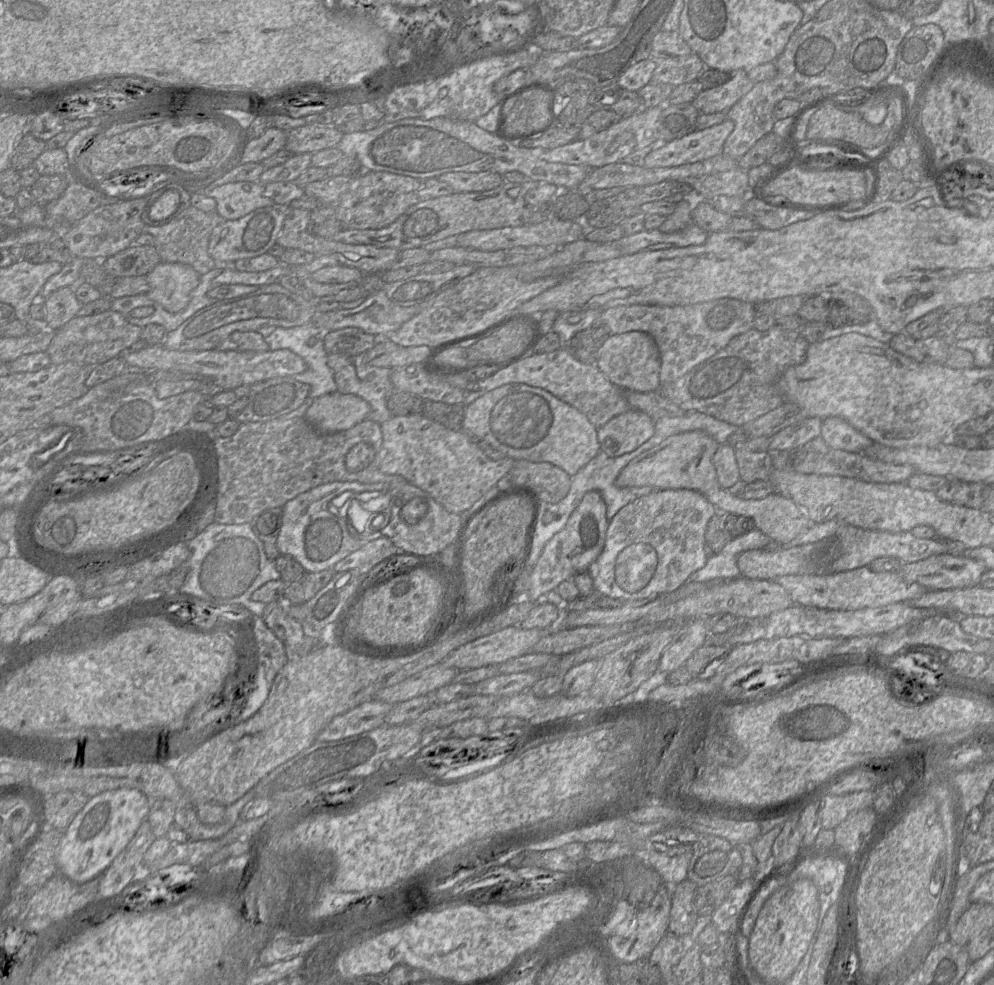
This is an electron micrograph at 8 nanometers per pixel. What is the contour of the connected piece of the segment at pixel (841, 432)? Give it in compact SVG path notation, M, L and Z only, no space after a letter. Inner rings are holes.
M828 417L822 421L821 437L829 447L850 453L863 453L874 443L839 417Z

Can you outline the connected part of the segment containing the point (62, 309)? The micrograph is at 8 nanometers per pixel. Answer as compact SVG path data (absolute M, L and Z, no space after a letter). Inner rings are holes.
M63 287L43 300L44 322L48 329L57 331L78 315L83 306L77 299L74 287Z

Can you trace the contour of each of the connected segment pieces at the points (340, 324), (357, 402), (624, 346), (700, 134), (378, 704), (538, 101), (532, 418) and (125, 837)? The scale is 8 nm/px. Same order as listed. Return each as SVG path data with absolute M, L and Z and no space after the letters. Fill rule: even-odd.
M381 289L362 302L356 308L353 309L337 309L328 312L318 312L314 314L312 322L324 333L330 331L339 330L347 327L355 327L363 330L368 334L372 334L379 339L386 338L386 335L395 332L401 328L401 326L412 319L416 314L421 311L421 305L412 305L408 307L401 307L393 303L386 293Z
M334 392L313 400L305 420L322 434L348 430L367 419L370 404L359 396Z
M630 331L608 336L602 343L596 366L606 378L622 390L659 392L661 359L654 339L645 332Z
M726 118L721 124L695 130L669 142L661 142L645 157L644 166L674 167L714 157L722 153L724 143L734 127L734 122Z
M380 700L364 702L344 714L335 716L319 732L316 741L339 741L379 728L385 724L385 716L393 707L394 705Z
M541 89L525 91L507 111L503 131L508 134L542 129L552 118L549 94Z
M519 383L506 384L484 394L464 408L462 431L470 438L486 441L514 460L548 462L573 476L600 452L597 429L588 418L542 388Z
M133 788L104 791L90 797L65 829L56 848L55 862L58 873L75 883L84 883L101 876L147 818L151 802L144 793Z

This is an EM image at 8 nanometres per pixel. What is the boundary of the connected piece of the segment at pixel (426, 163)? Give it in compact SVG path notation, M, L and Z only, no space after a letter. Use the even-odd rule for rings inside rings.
M436 117L430 120L421 118L405 118L393 122L383 121L377 127L352 133L343 133L337 147L344 155L356 156L364 171L386 171L427 180L438 178L447 172L481 172L494 171L504 175L510 171L517 171L527 178L539 183L549 183L557 186L559 190L576 190L591 170L586 166L568 165L564 163L548 162L544 159L546 149L526 148L511 141L502 133L491 133L479 127L475 121Z

